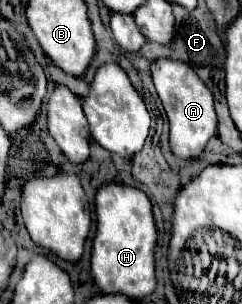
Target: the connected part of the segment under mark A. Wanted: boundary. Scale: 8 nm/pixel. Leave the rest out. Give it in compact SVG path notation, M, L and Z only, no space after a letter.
M160 58L152 64L152 80L170 122L170 148L174 156L186 162L196 160L206 148L208 140L216 134L216 112L208 86L190 66L170 58Z

